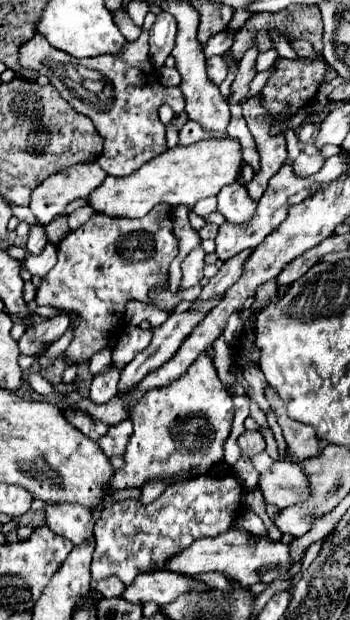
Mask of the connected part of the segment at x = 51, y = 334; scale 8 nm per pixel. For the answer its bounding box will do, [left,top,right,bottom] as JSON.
[18,313,70,355]

